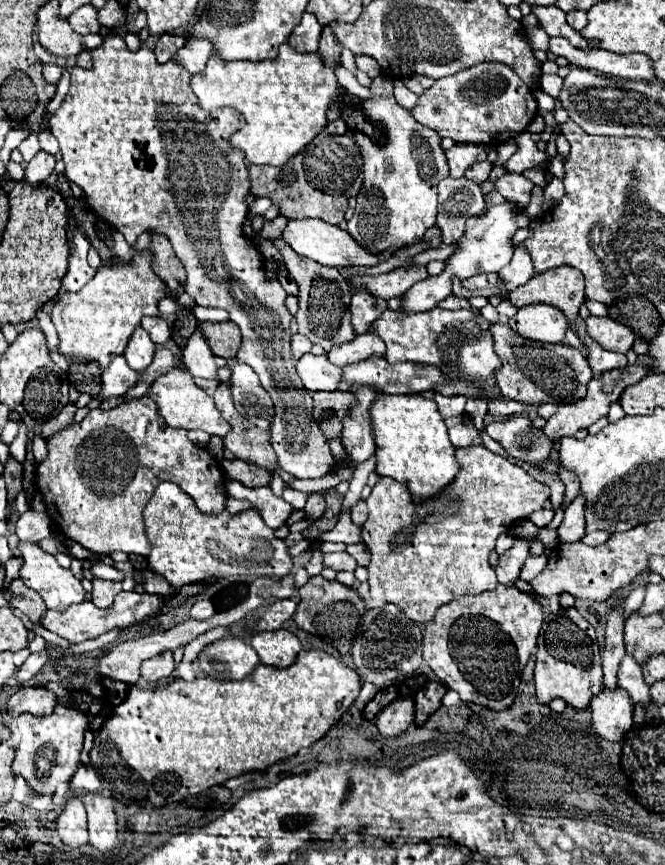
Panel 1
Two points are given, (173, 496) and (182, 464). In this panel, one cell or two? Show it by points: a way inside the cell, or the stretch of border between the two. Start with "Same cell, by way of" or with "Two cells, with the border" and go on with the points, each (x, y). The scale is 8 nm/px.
Two cells, with the border (144, 523), (143, 509), (149, 502), (157, 485), (163, 481), (176, 483), (190, 498), (195, 500), (197, 507), (203, 513), (209, 513)

